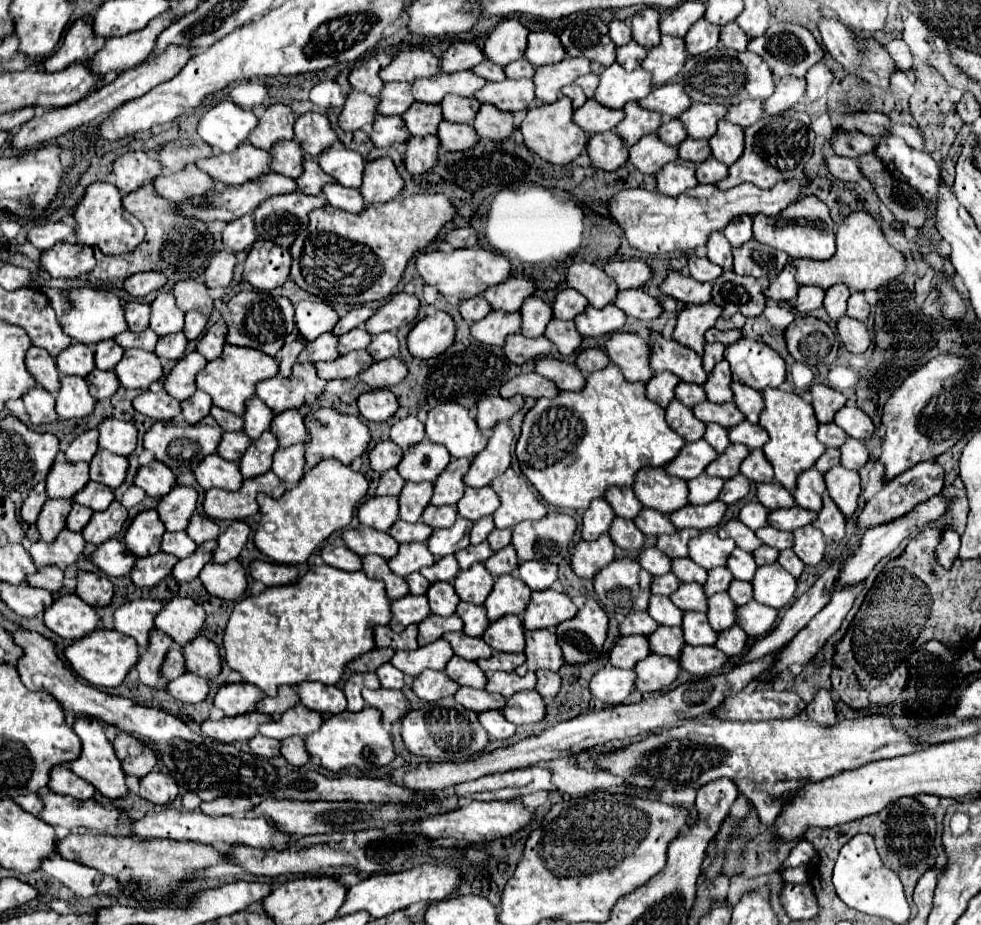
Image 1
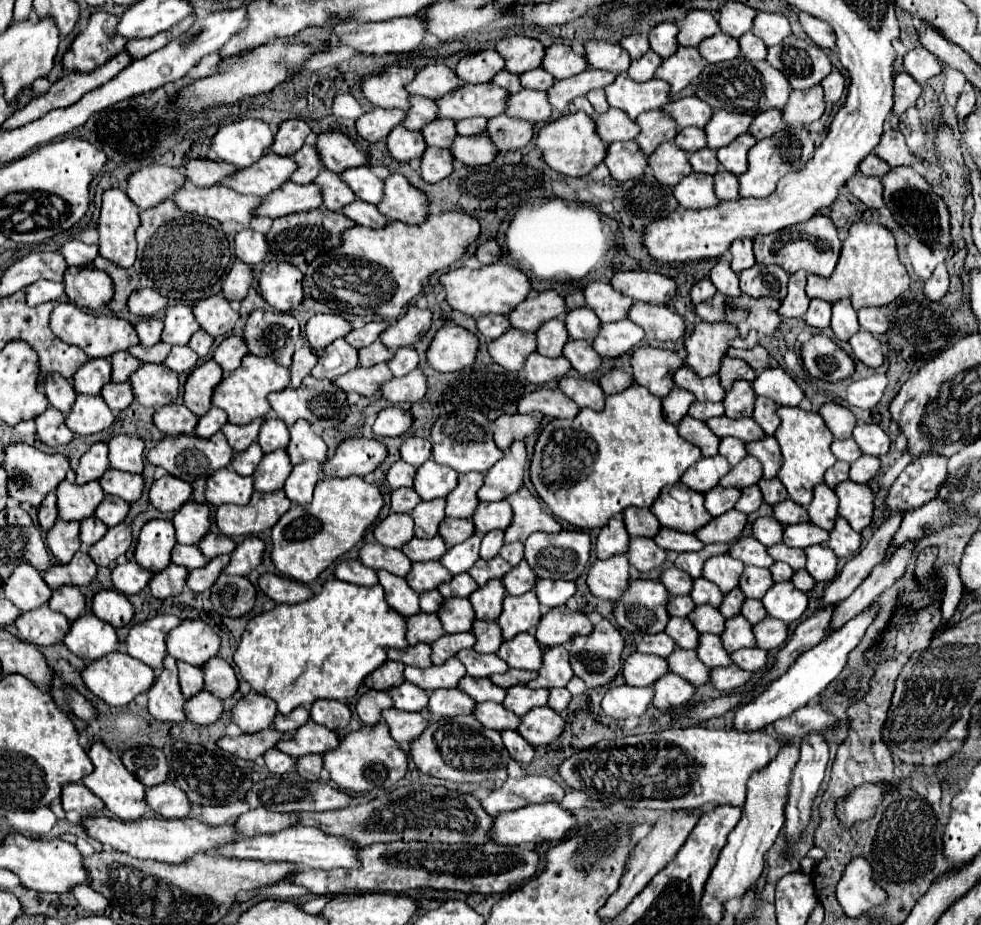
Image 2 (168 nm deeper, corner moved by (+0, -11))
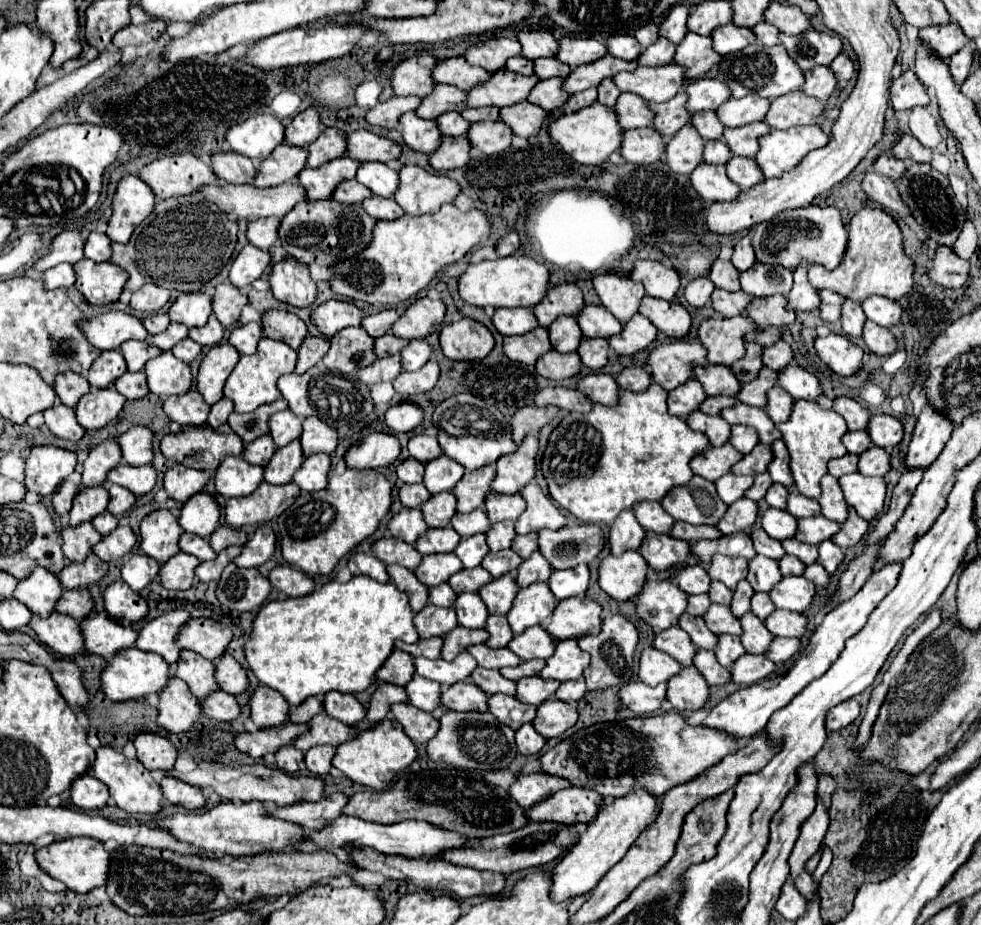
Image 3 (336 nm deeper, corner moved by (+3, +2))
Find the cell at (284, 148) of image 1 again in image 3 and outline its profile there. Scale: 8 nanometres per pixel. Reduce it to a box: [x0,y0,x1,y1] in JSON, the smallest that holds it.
[306,128,346,168]

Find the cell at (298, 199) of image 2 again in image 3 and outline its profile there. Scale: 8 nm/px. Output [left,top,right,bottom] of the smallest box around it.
[298,158,358,200]

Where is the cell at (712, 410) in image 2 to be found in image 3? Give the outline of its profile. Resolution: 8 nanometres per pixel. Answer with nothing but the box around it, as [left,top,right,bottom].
[700,396,736,414]

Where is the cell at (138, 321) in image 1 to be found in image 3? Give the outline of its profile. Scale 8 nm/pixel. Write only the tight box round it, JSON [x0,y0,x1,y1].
[142,312,170,334]

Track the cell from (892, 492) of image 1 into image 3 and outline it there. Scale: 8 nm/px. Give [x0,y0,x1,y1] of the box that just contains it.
[904,406,952,470]

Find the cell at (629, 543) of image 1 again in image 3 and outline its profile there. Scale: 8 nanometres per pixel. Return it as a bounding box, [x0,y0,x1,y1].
[640,534,690,570]

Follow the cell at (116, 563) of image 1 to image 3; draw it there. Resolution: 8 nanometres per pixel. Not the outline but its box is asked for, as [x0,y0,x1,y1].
[122,552,158,592]

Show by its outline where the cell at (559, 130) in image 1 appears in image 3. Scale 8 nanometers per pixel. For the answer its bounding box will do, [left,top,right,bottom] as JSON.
[548,102,622,166]

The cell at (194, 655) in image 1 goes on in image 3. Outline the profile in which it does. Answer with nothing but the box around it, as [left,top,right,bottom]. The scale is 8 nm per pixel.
[216,654,248,694]

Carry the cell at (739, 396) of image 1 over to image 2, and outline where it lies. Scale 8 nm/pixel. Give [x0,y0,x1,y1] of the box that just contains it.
[753,397,781,435]

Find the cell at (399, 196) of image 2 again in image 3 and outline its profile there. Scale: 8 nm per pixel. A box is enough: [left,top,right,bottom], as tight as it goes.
[394,166,458,216]

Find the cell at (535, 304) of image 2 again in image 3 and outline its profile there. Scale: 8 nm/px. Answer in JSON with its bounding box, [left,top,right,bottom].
[532,284,584,326]

